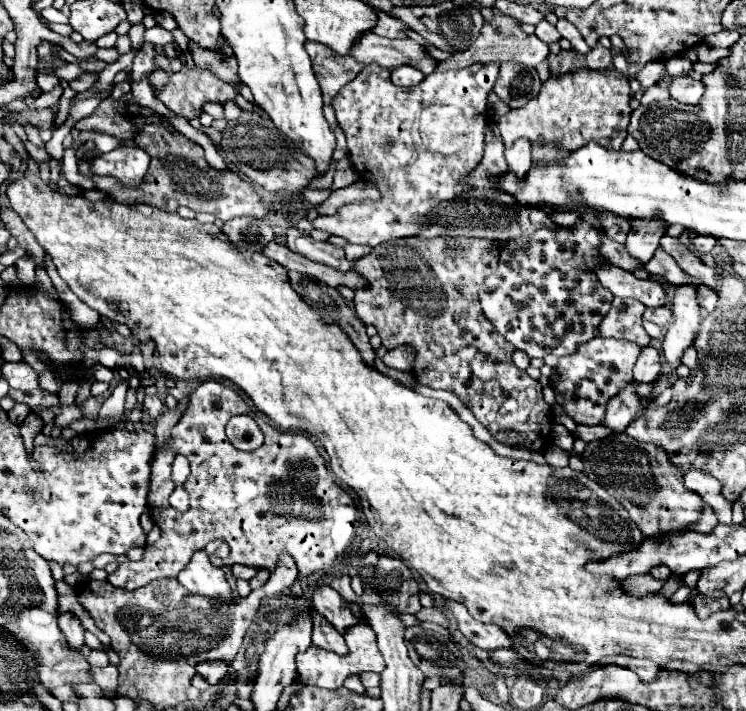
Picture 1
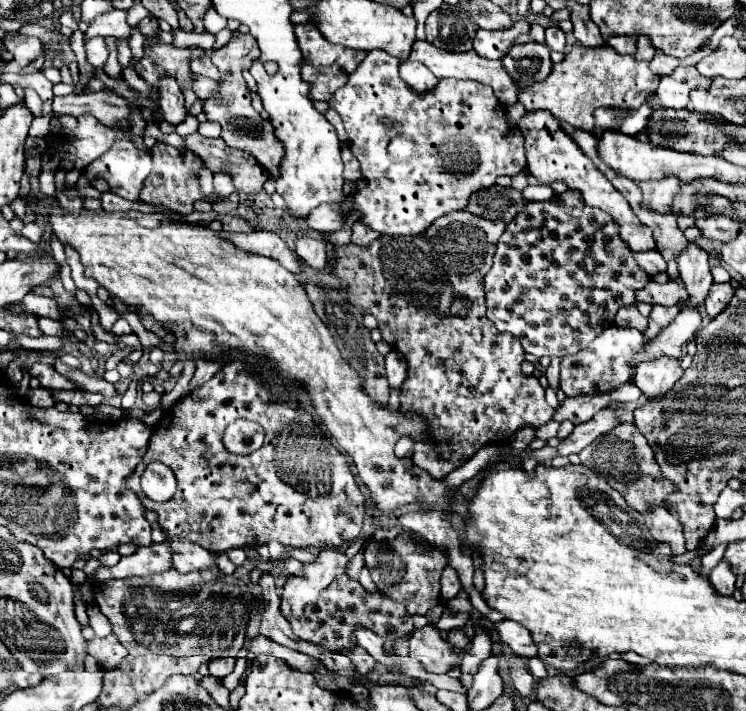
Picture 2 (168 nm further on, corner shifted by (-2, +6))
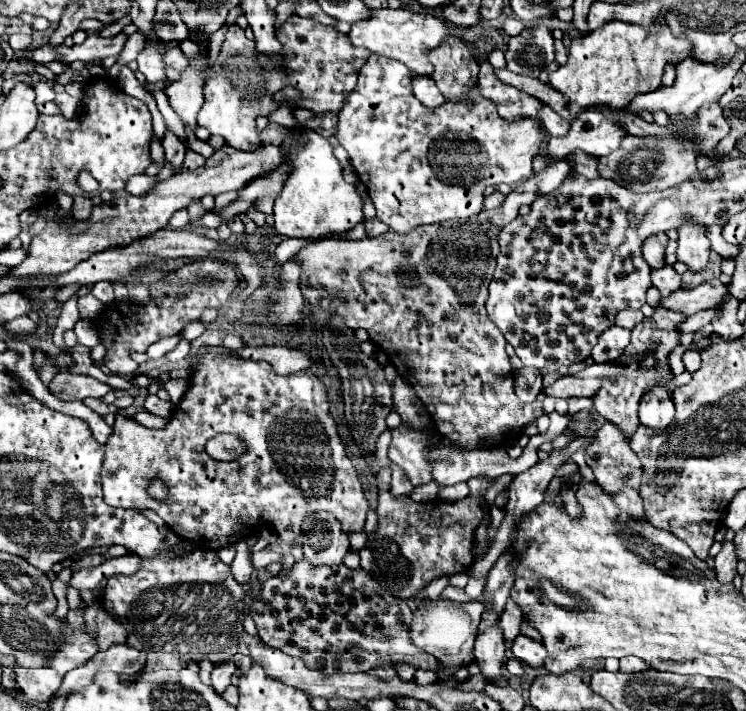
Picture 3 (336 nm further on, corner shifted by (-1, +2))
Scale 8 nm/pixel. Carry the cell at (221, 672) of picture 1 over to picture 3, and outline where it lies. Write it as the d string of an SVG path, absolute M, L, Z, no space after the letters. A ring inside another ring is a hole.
M225 662L225 664L219 664L213 668L211 672L211 686L217 694L221 694L229 684L231 684L231 676L235 674L235 664L233 662Z

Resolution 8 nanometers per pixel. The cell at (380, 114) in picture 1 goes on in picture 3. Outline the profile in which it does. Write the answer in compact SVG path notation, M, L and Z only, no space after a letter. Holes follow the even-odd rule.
M371 54L369 62L361 68L357 88L349 94L349 102L345 102L341 114L337 114L339 124L335 132L339 144L349 152L349 160L359 180L367 186L367 192L377 208L377 218L399 234L423 224L441 224L451 218L469 218L479 214L483 208L483 190L499 182L515 186L531 178L533 158L547 142L543 128L535 118L519 116L515 122L503 120L493 102L477 94L477 86L471 88L471 96L461 104L445 102L433 112L425 110L413 94L412 77L403 62ZM441 136L467 136L467 140L461 140L459 152L431 150L433 140Z

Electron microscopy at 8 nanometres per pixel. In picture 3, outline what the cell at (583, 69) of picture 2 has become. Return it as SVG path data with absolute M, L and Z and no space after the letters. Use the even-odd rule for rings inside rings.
M667 10L655 18L651 28L641 28L621 20L611 20L609 24L573 38L567 64L559 66L549 74L549 84L561 94L569 96L569 112L577 114L583 108L593 108L595 104L609 104L611 108L627 108L637 94L647 94L661 88L661 78L665 66L677 66L691 56L693 42L683 34L675 36L665 22Z

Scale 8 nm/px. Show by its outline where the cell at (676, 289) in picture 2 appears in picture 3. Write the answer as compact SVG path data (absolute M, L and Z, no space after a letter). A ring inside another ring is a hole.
M713 278L693 290L685 290L685 288L677 290L677 294L673 294L673 298L663 298L661 306L669 308L669 310L677 310L685 316L691 316L699 310L719 306L725 300L725 296L729 296L727 284L723 284L719 278Z

